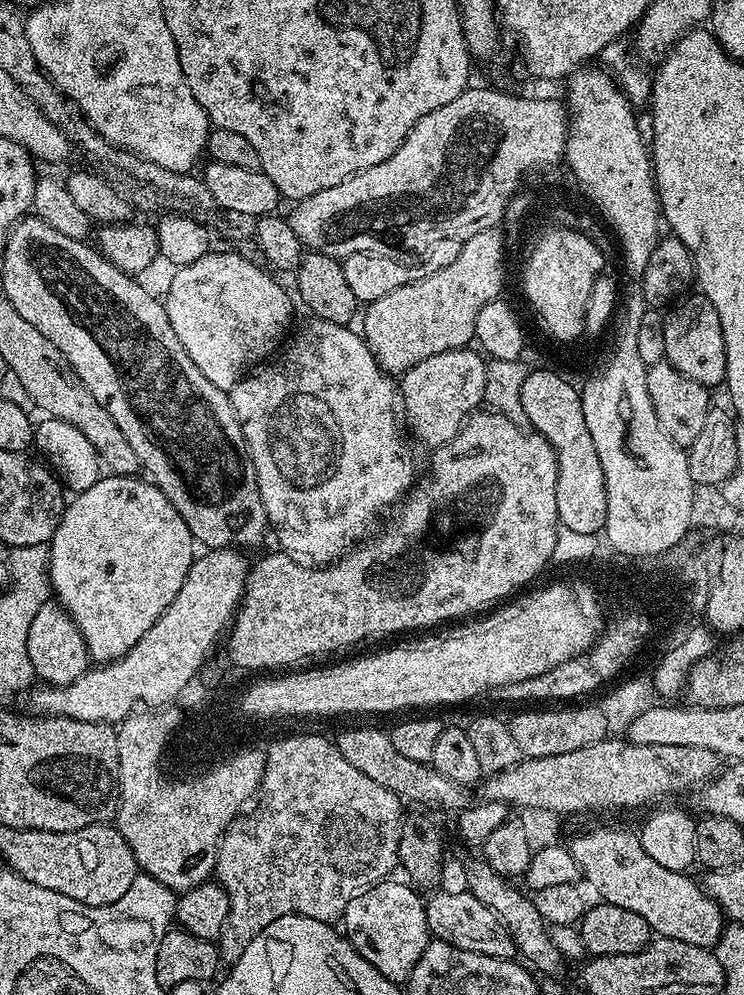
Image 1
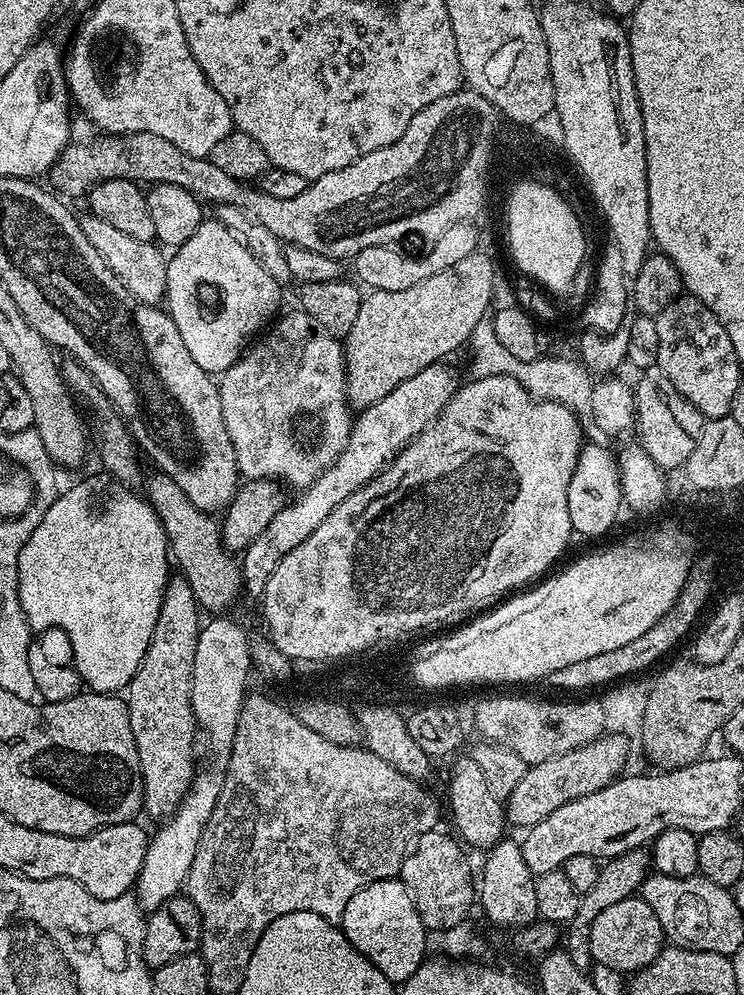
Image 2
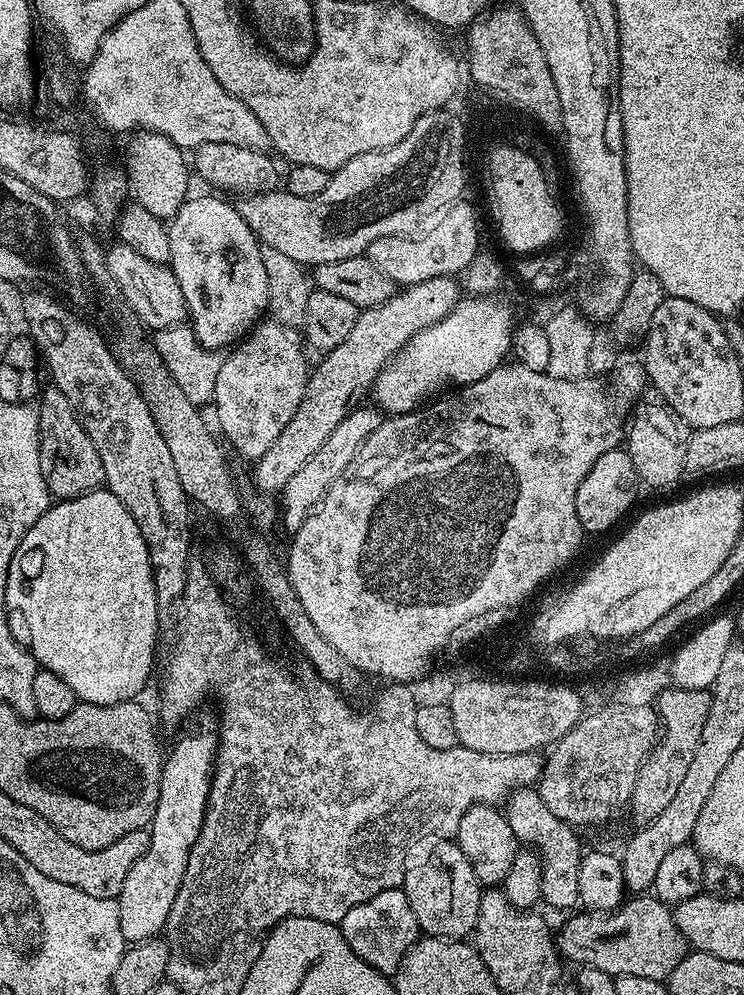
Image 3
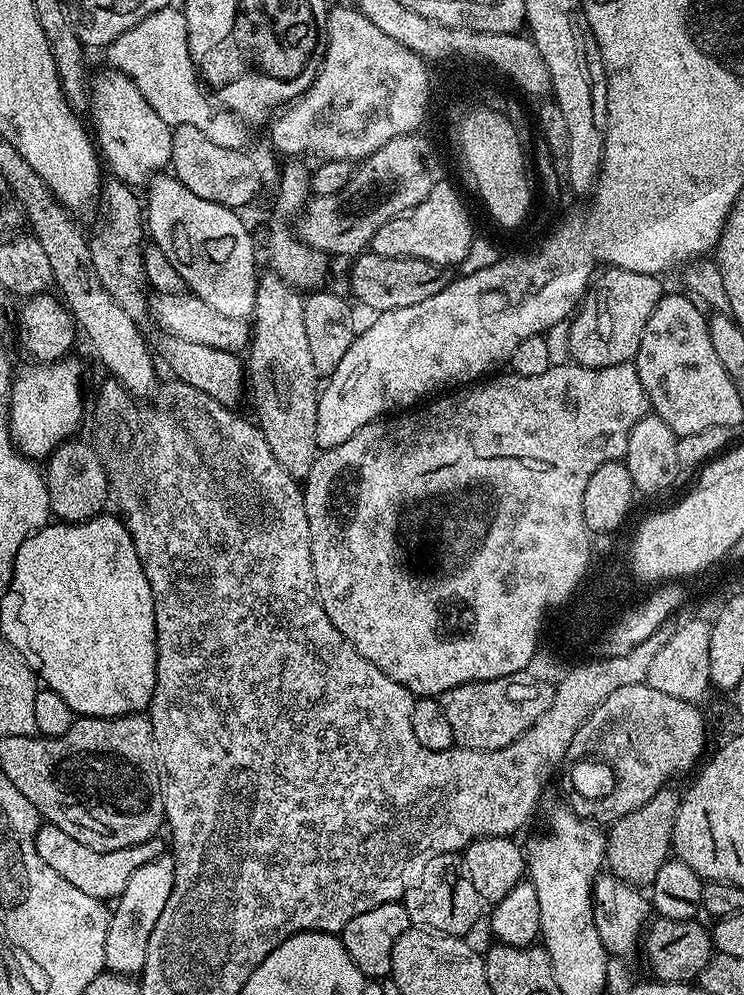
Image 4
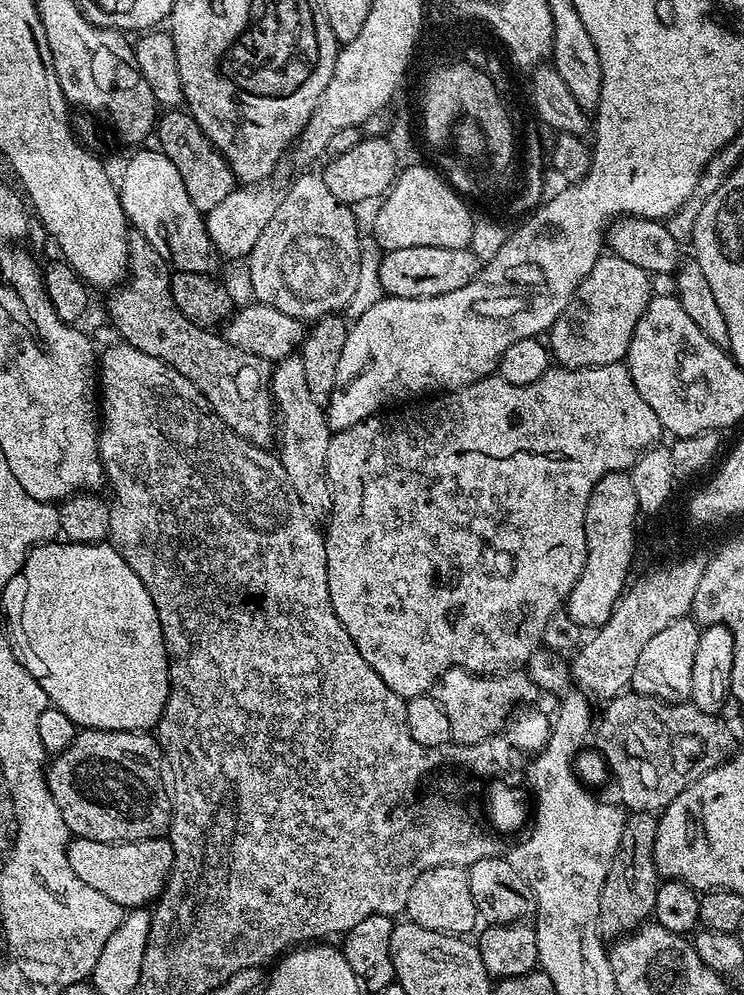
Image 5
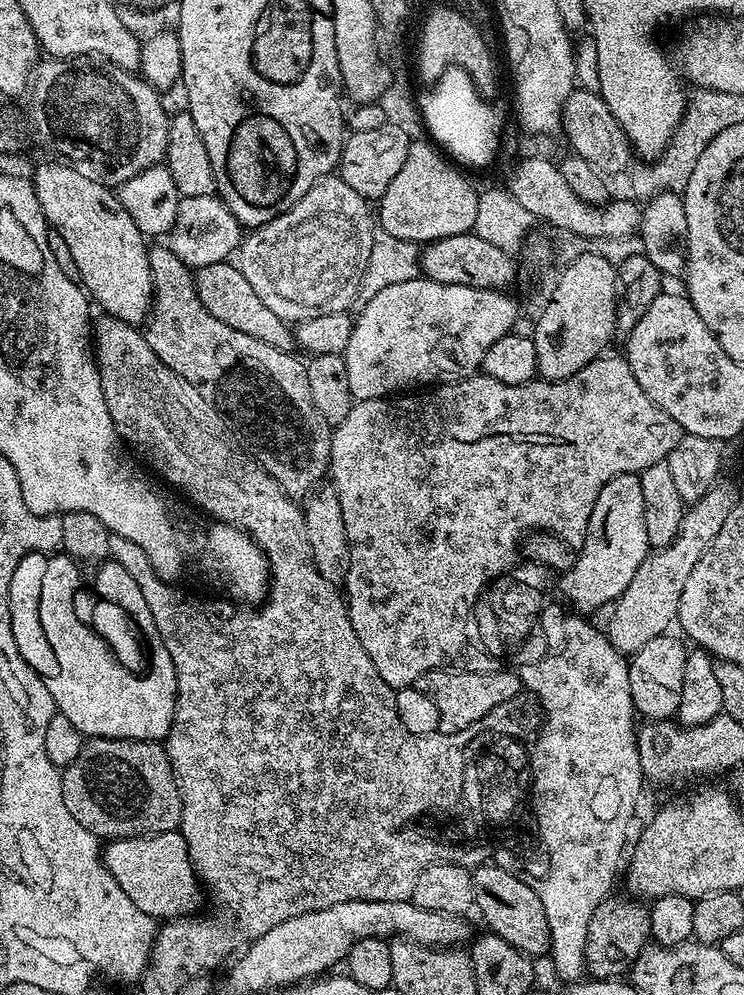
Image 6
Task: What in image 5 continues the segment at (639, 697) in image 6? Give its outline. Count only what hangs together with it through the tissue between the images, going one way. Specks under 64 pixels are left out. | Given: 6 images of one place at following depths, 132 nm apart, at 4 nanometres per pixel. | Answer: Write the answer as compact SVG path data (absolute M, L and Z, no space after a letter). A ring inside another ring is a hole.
M692 618L670 622L646 646L642 646L642 654L638 654L638 663L634 665L631 691L641 692L665 702L684 702L690 697L690 682L694 671L694 654L698 651L698 638L701 629Z

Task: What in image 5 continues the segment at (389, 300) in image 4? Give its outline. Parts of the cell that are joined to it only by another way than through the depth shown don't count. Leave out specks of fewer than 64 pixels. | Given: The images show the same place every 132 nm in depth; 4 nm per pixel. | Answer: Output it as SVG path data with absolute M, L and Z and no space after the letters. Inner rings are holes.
M406 246L380 257L378 278L385 293L400 298L430 298L438 294L450 294L450 290L462 290L478 275L482 262L469 247Z

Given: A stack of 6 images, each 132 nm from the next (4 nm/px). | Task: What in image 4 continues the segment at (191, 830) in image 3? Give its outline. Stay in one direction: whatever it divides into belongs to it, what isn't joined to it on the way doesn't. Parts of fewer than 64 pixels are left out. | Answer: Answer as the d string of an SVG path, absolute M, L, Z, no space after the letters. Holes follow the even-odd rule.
M161 854L146 866L138 866L126 882L126 890L115 901L108 917L106 930L106 950L104 966L109 972L117 972L123 976L135 977L144 971L146 950L150 946L150 934L154 934L154 925L158 922L158 914L166 910L166 898L170 898L170 890L174 886L174 862L171 855Z

